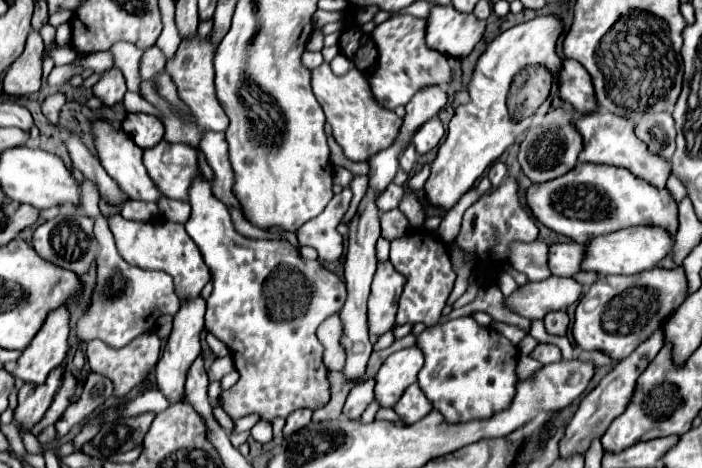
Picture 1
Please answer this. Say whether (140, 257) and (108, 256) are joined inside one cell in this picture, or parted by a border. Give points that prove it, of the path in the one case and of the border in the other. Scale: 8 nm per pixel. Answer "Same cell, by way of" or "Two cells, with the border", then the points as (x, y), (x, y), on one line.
Two cells, with the border (108, 221), (120, 256), (130, 266), (151, 271), (159, 270), (170, 274), (179, 299)

